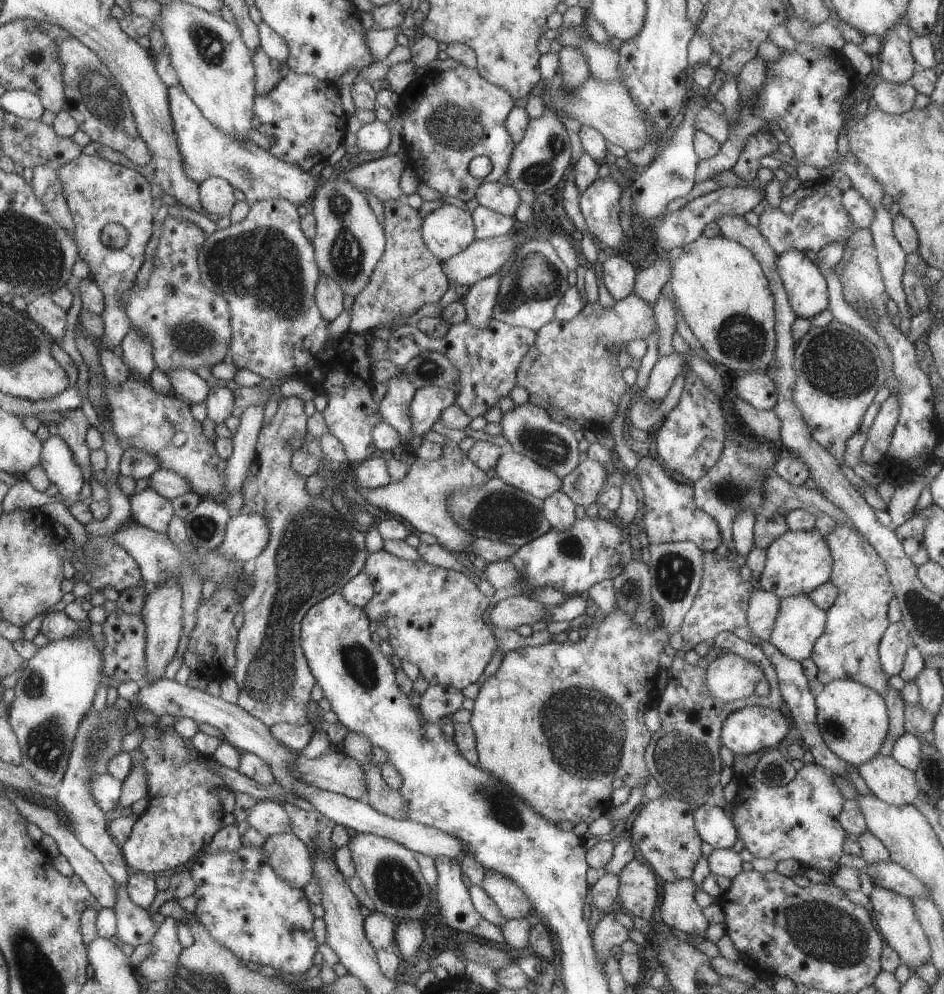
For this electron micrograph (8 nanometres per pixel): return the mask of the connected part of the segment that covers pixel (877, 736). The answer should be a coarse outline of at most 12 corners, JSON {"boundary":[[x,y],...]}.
{"boundary":[[851,678],[814,701],[821,738],[856,767],[877,756],[888,710]]}

